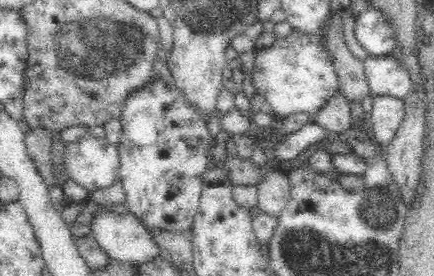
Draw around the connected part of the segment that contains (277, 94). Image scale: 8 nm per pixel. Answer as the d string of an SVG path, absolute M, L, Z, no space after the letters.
M328 23L327 27L325 27L325 31L316 34L307 34L297 29L293 29L289 35L286 35L282 38L275 38L270 47L255 47L255 65L253 65L253 70L250 72L251 77L253 77L253 86L255 88L255 93L257 95L261 95L261 97L265 97L265 101L271 105L271 109L275 111L275 115L278 115L279 118L284 119L285 117L289 117L292 114L305 113L308 114L311 121L313 121L315 117L315 111L317 111L317 109L319 109L319 107L321 107L321 105L323 105L323 103L329 99L329 95L331 95L335 89L340 89L339 82L337 81L337 74L335 74L335 70L333 70L333 64L331 64L331 60L329 60L327 52L323 50L323 46L321 46L323 35L325 35L327 29Z

